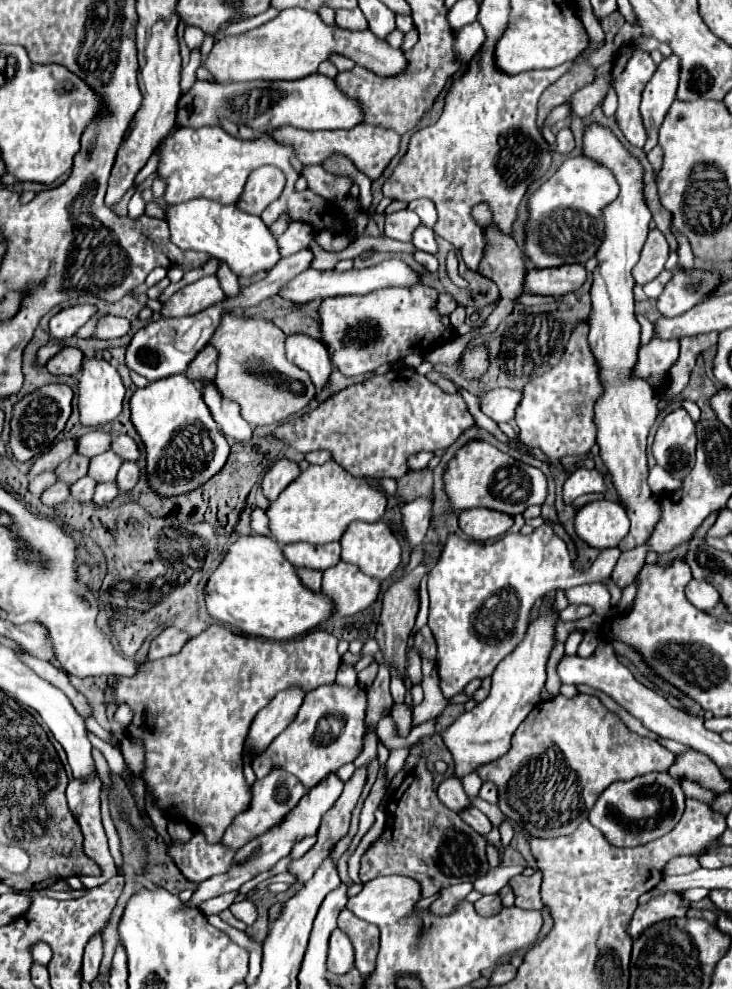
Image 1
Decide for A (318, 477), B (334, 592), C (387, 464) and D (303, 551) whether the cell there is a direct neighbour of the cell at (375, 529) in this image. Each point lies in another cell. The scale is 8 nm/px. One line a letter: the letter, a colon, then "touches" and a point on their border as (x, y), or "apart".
A: touches (358, 520)
B: touches (361, 570)
C: apart
D: touches (341, 550)

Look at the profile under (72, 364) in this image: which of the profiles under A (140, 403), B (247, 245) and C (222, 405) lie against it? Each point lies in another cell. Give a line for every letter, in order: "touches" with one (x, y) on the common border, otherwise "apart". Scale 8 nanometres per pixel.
A: apart
B: apart
C: apart

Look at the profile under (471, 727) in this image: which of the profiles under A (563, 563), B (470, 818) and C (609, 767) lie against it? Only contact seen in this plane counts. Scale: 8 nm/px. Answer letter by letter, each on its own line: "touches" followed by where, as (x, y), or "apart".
A: touches (513, 650)
B: apart
C: touches (511, 741)

